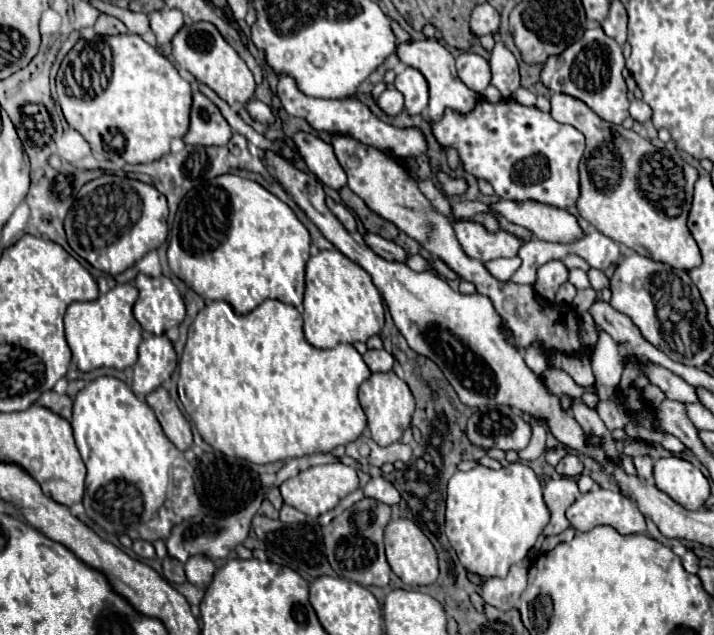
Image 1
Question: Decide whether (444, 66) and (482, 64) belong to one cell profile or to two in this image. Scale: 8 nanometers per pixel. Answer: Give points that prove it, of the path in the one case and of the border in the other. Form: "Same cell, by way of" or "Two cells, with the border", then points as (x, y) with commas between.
Two cells, with the border (456, 55), (455, 66), (458, 72), (458, 77), (460, 77), (460, 79), (470, 89), (473, 89), (474, 91), (477, 91), (480, 94)

